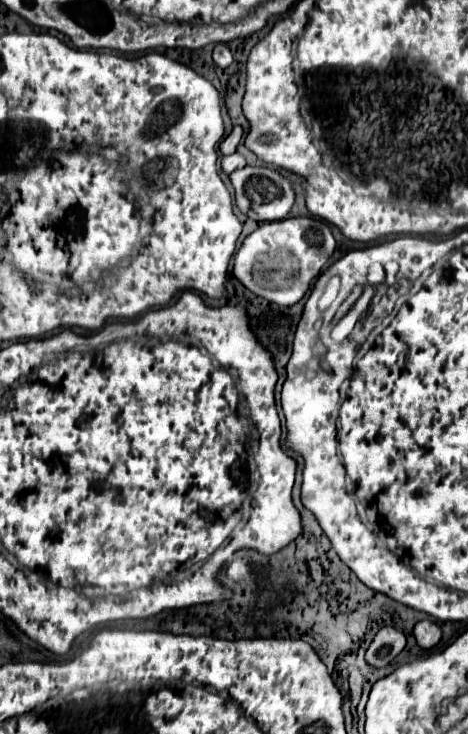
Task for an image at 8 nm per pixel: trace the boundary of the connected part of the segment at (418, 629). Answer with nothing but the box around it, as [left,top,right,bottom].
[414,619,442,649]

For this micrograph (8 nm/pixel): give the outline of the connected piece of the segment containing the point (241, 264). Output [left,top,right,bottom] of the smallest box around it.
[234,217,336,305]

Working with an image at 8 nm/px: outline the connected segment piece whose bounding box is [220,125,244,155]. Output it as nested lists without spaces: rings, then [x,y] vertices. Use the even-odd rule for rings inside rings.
[[[236,125],[236,127],[232,129],[232,133],[220,143],[220,151],[222,151],[222,155],[232,155],[232,153],[236,151],[236,147],[238,147],[242,135],[244,135],[244,129],[242,129],[240,125]]]

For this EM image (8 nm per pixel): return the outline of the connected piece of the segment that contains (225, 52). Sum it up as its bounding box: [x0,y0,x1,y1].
[212,43,232,69]

